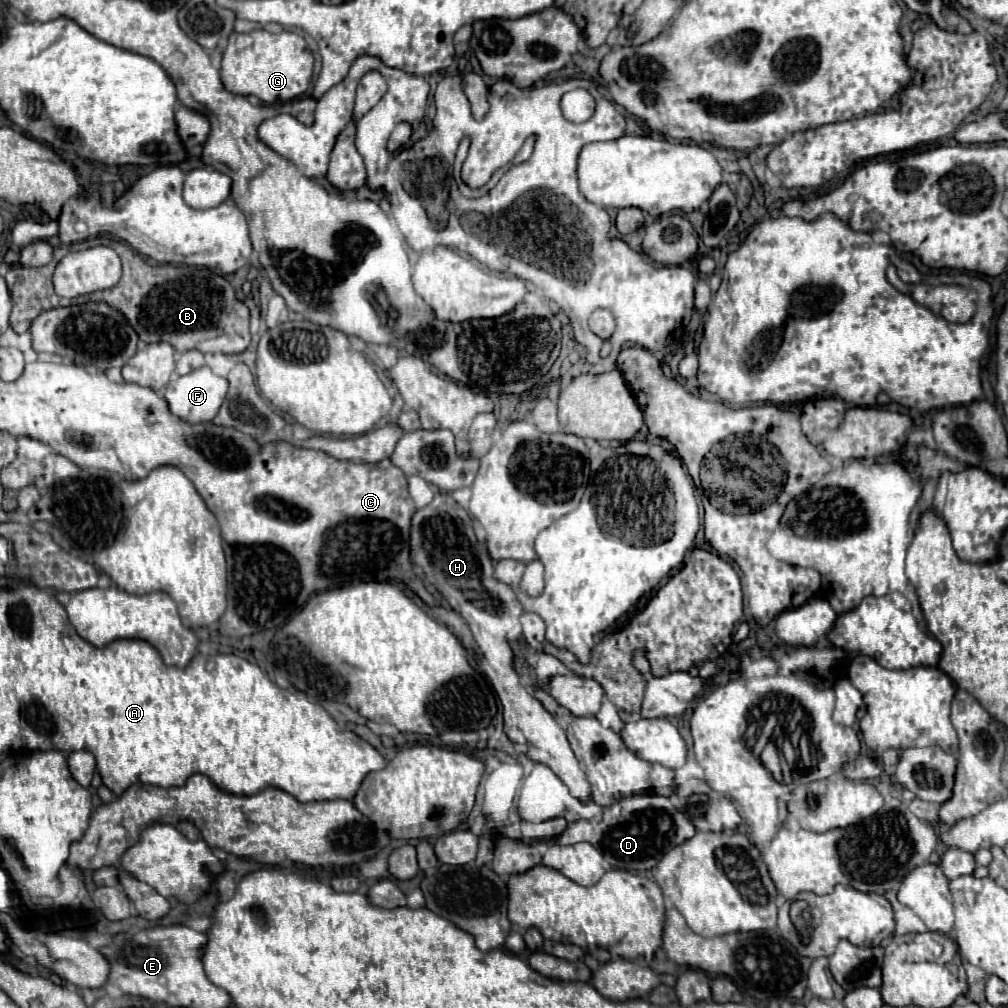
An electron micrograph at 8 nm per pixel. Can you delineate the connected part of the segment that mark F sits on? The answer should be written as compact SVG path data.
M203 366L169 382L163 398L177 418L189 424L201 424L215 418L227 394L227 386L225 378L215 376Z

